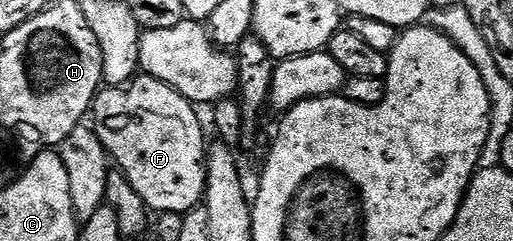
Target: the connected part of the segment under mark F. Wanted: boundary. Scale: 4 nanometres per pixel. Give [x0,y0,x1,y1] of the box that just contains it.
[93,76,207,215]

